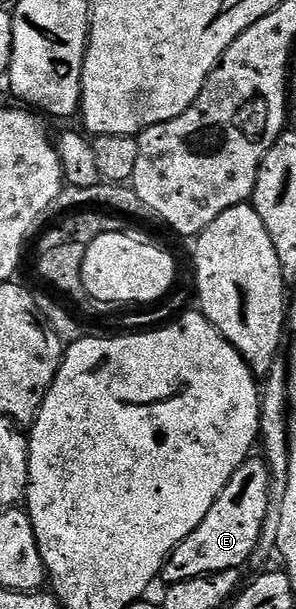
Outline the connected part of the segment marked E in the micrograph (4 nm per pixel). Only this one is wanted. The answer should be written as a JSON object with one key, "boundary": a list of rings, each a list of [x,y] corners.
{"boundary":[[[250,457],[245,463],[237,469],[234,477],[230,477],[230,481],[226,485],[226,489],[222,489],[222,493],[218,493],[218,501],[214,501],[214,505],[210,505],[210,513],[206,513],[206,517],[202,517],[202,525],[198,525],[198,529],[194,529],[194,533],[190,533],[190,537],[186,537],[186,541],[182,541],[170,553],[170,557],[164,562],[164,570],[162,572],[162,579],[165,579],[165,584],[171,585],[178,581],[190,581],[194,577],[202,577],[203,575],[213,575],[219,571],[231,571],[233,569],[243,568],[243,563],[247,561],[252,555],[252,550],[255,552],[260,545],[260,538],[264,532],[264,523],[270,518],[271,509],[274,507],[274,493],[272,497],[272,487],[274,488],[274,480],[272,477],[272,470],[268,468],[268,461],[263,457]]]}

